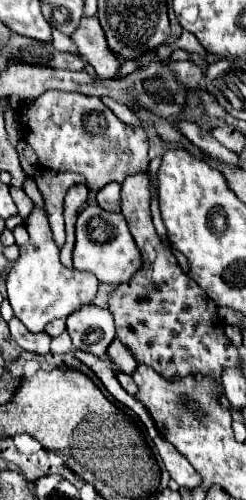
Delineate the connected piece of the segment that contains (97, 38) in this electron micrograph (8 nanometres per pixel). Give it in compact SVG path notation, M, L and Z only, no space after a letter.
M83 16L77 30L71 34L71 40L75 42L81 58L91 64L101 78L115 78L121 62L111 54L97 18Z

